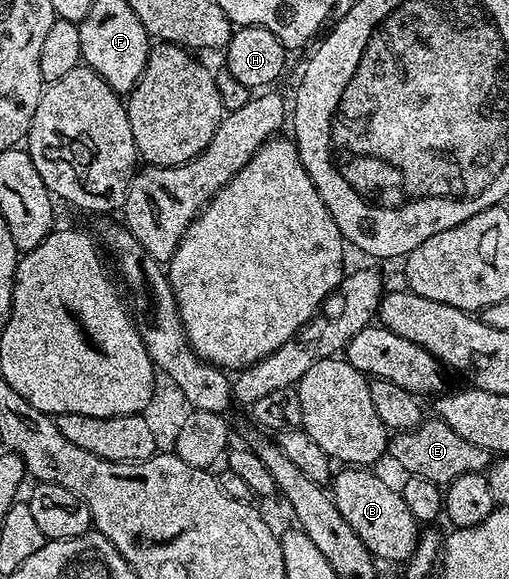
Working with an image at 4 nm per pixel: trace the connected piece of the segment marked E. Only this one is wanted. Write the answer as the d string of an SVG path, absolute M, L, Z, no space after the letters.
M437 417L423 418L422 423L418 427L413 427L411 431L397 432L389 440L388 455L389 458L394 458L403 467L403 472L406 475L419 475L439 485L449 485L453 479L464 473L485 472L492 462L491 452L480 449L480 445L472 445L472 441L464 441L464 437L460 437L460 433L448 429L448 425L444 425L444 421Z

